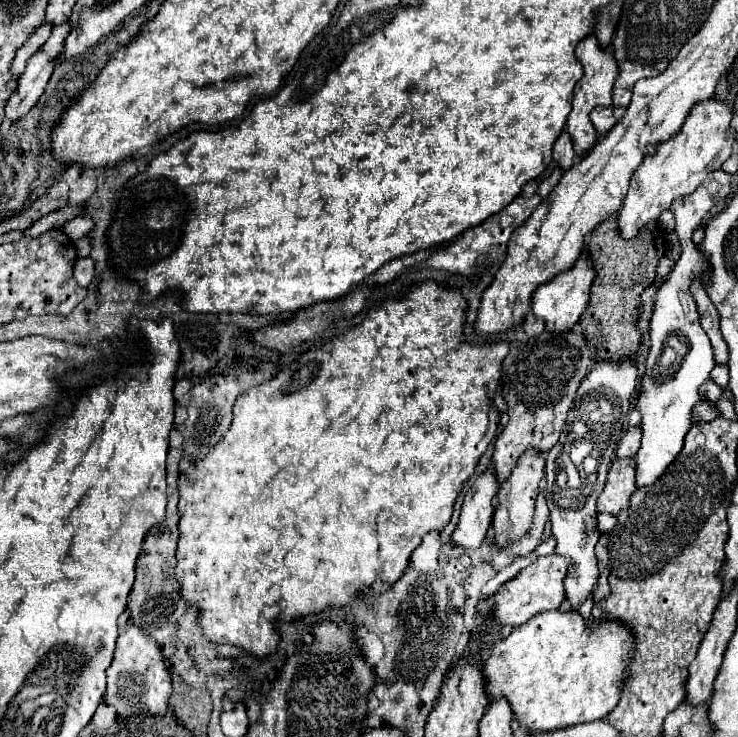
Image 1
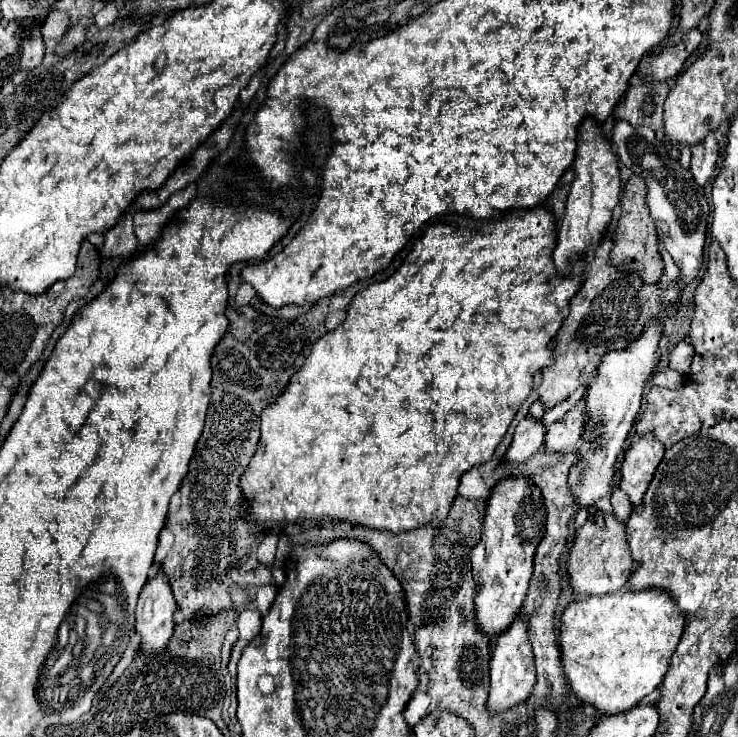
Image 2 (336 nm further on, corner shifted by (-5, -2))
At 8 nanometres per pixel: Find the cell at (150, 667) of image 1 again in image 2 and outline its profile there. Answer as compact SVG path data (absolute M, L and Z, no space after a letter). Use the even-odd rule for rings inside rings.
M157 571L147 579L135 611L135 629L141 635L141 645L147 653L165 651L165 645L171 639L175 627L175 609L177 603L169 579L163 571Z

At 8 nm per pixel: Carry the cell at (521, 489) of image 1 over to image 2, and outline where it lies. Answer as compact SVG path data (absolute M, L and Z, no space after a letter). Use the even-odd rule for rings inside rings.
M583 397L581 401L577 401L577 405L571 411L565 413L563 419L559 419L547 427L545 445L549 447L549 451L551 453L573 451L577 447L577 441L581 439L585 417L587 417L587 403Z

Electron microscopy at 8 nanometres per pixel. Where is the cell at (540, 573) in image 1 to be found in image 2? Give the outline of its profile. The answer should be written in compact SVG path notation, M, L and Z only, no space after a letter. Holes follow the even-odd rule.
M603 513L603 521L605 521L605 527L599 527L595 521L595 515L591 515L585 521L585 525L577 529L577 539L567 561L569 583L577 597L607 595L607 593L621 591L627 585L629 575L639 567L639 563L631 557L631 551L627 545L625 523L617 521L613 513Z

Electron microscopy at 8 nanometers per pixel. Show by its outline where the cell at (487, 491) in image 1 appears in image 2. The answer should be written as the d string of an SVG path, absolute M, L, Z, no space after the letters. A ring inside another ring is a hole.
M527 415L517 425L515 435L513 435L513 443L511 443L505 459L507 461L515 461L515 463L527 461L543 445L545 431L547 429L545 429L545 425L539 419L535 419L533 415Z

